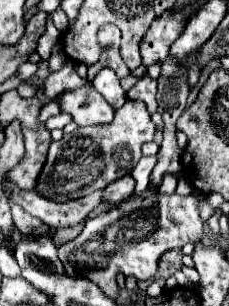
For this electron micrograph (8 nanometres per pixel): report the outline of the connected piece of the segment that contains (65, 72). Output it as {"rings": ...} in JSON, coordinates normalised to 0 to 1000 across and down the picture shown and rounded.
{"rings":[[[293,196],[293,216],[266,222],[258,235],[231,235],[231,242],[188,268],[179,294],[188,294],[188,314],[197,314],[205,327],[231,327],[231,320],[249,320],[275,294],[345,288],[345,281],[362,281],[362,275],[380,275],[380,268],[336,248],[336,235],[319,229],[319,203]]]}

